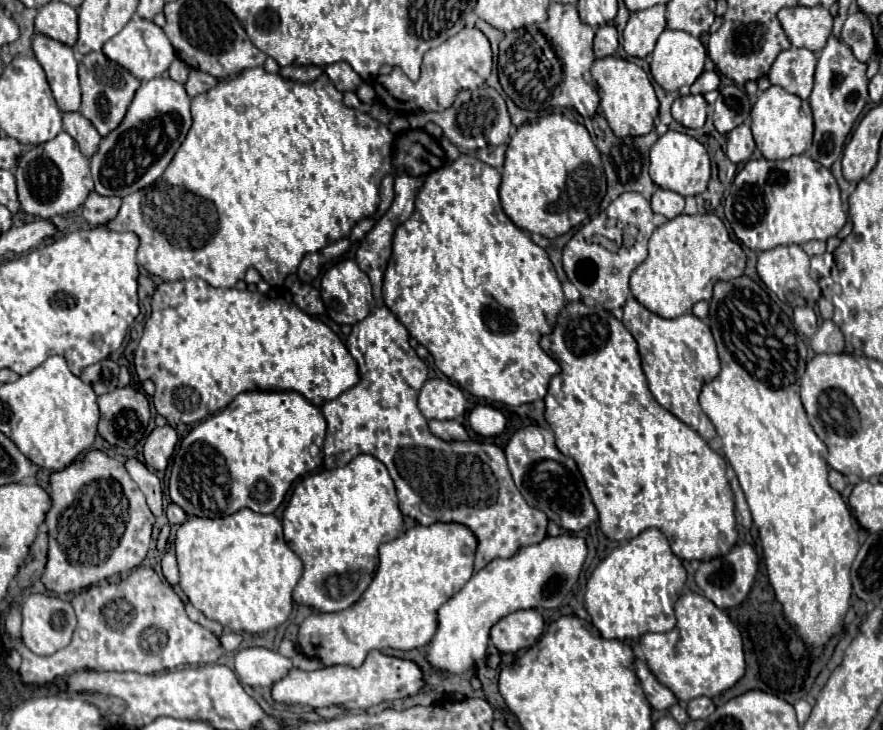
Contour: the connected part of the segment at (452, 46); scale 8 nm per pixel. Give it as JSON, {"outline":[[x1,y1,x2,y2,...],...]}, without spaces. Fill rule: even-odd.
{"outline":[[463,28,459,34,449,38,437,48,431,48,421,66,421,78,417,82,411,82,403,70,393,68,389,76,377,76,375,78,375,92,383,100,385,106,393,108,397,114,413,114,413,112,443,112,445,108,453,106,455,98,463,90,477,90,491,74,493,58,491,58,491,46,485,34,477,28]]}

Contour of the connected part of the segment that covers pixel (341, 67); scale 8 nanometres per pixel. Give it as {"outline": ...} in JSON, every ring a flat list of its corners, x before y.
{"outline":[[335,62,331,66,325,68,327,76,331,78,331,82,335,84,335,88,339,92,349,92,361,86,361,76,357,72,353,72,351,66,347,66,347,62]]}

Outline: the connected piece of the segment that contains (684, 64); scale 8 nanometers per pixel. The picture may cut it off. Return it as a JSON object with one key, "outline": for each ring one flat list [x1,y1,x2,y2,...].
{"outline":[[665,30,651,54,651,74,665,90,679,90,683,84,693,84,705,68,705,46,699,38,681,32]]}

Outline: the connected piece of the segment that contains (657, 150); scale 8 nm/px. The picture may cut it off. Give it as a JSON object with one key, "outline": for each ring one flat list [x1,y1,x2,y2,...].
{"outline":[[669,130,651,146,649,174,659,188,675,190,677,194,683,194,683,196,697,196,707,188,709,172,711,172,711,162,709,162,707,150,689,134]]}

